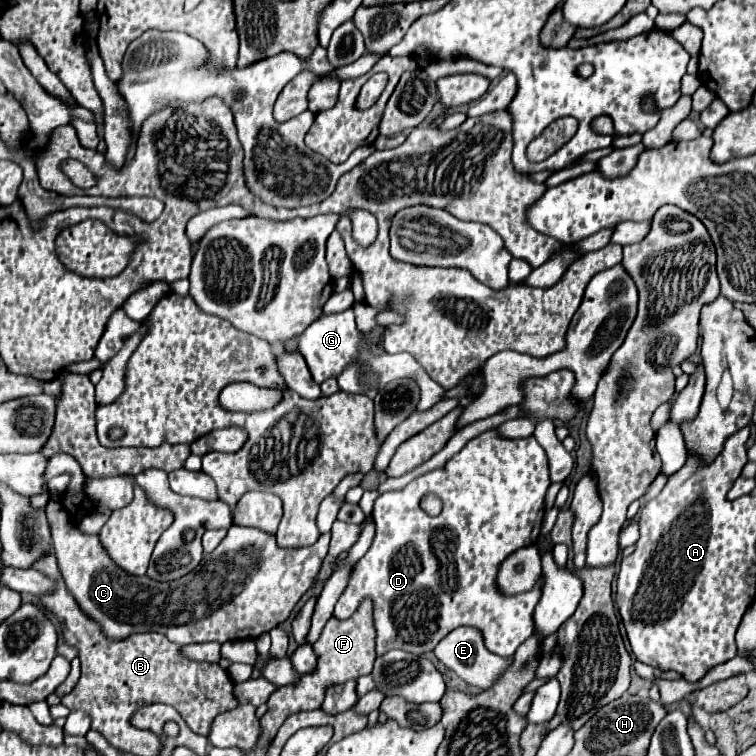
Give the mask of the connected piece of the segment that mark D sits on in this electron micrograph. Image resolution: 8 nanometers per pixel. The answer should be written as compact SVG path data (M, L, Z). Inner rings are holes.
M488 430L484 434L480 434L478 438L472 438L468 440L468 444L458 452L458 456L450 458L442 468L436 468L432 472L426 472L418 478L414 478L406 488L402 490L390 490L390 492L382 492L376 502L374 502L374 510L372 510L372 520L376 524L376 536L374 536L374 542L372 546L368 548L368 552L354 564L352 572L350 572L350 578L348 578L348 584L342 592L342 596L338 598L336 602L336 608L334 608L334 616L344 620L348 616L352 616L360 602L364 598L370 598L374 602L374 608L376 608L376 654L382 656L386 654L388 650L394 650L394 648L400 648L400 650L406 650L406 652L412 652L412 654L424 654L424 652L430 652L434 650L434 646L454 628L458 626L476 626L482 630L484 638L486 638L486 648L490 648L494 654L498 656L510 656L516 652L516 648L530 638L530 634L534 632L534 624L532 624L532 612L534 612L534 606L538 604L538 598L540 598L540 592L538 588L534 588L534 592L524 592L520 596L502 596L500 592L496 592L496 584L494 584L494 578L496 578L496 572L500 562L512 554L514 550L518 548L524 548L524 546L532 546L540 534L540 526L542 526L542 514L544 514L544 494L550 486L550 478L548 478L548 462L546 462L546 452L544 448L536 442L534 436L528 436L528 438L518 438L518 440L510 440L510 438L500 438L494 430ZM426 494L434 494L442 500L444 508L442 512L432 518L428 516L422 508L420 508L420 500L426 496Z

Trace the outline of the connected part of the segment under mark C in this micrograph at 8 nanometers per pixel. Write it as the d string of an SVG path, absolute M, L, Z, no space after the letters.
M50 498L46 516L66 588L84 614L92 618L110 640L124 640L140 632L162 632L178 646L252 640L290 616L296 602L314 584L330 542L330 534L322 534L314 546L282 550L276 546L274 536L262 530L232 526L218 548L204 554L202 562L180 578L180 582L156 582L148 576L132 576L118 568L104 552L98 536L82 534L76 528L58 498Z

